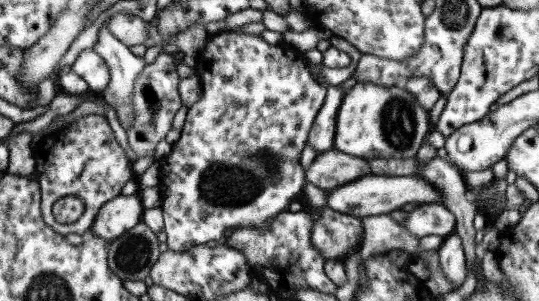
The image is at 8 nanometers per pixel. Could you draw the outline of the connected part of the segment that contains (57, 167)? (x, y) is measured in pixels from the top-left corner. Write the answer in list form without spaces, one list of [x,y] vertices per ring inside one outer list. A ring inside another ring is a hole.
[[[86,115],[74,120],[70,125],[61,128],[50,135],[43,136],[43,139],[36,147],[32,149],[33,158],[35,159],[35,167],[33,175],[38,182],[38,189],[40,190],[40,211],[44,223],[54,232],[61,236],[68,235],[68,233],[76,233],[82,236],[84,231],[90,229],[99,207],[110,201],[112,198],[120,194],[120,189],[126,181],[133,179],[131,173],[130,161],[126,159],[124,151],[120,148],[114,134],[105,120],[103,115]],[[67,195],[74,195],[84,202],[84,211],[76,221],[69,224],[61,224],[54,220],[51,207],[52,204],[61,197]]]

